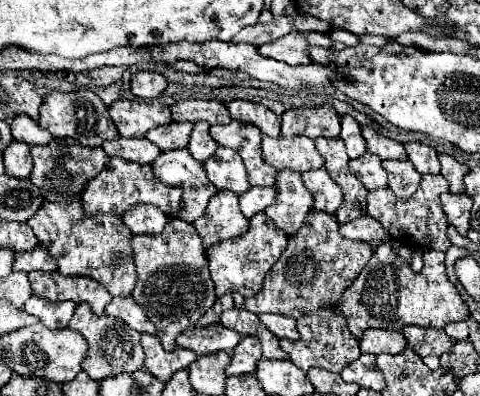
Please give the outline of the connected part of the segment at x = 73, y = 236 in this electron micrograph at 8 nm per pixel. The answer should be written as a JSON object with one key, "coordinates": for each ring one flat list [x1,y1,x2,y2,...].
{"coordinates":[[81,198,71,200,69,204,49,204,43,202,41,208,35,212,35,216,27,222,31,230,35,232,39,244,59,262,59,274,61,276,89,276,103,284,113,296,131,296,135,284,137,284,137,272,133,264,133,252,129,248,129,240,133,238,129,228,121,224,121,216,85,216,81,212]]}

